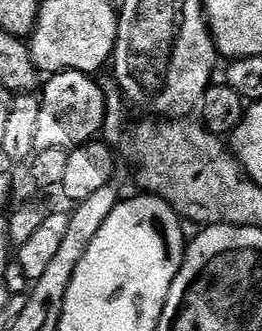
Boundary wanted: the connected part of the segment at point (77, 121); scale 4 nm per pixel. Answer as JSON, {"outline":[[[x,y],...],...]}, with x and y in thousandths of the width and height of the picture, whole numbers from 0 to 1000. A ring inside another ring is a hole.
{"outline":[[[221,215],[183,230],[187,254],[153,278],[149,393],[134,411],[141,456],[198,444],[267,450],[359,429],[401,378],[401,263],[321,215]]]}

